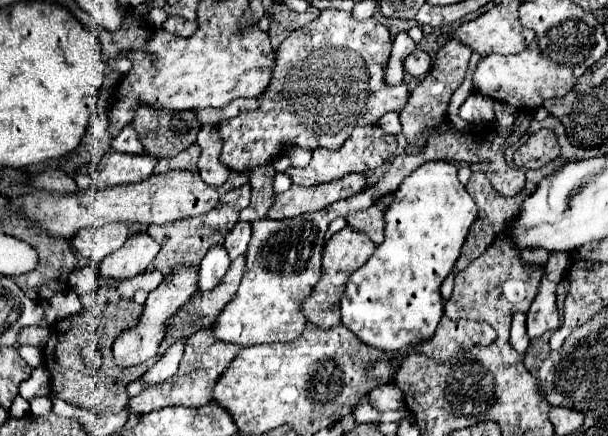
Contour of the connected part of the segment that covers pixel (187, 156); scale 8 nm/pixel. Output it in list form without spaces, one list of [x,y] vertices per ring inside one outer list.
[[[193,144],[187,150],[179,152],[173,158],[163,158],[157,162],[153,172],[167,172],[167,170],[191,170],[197,172],[197,160],[199,160],[199,146]]]

